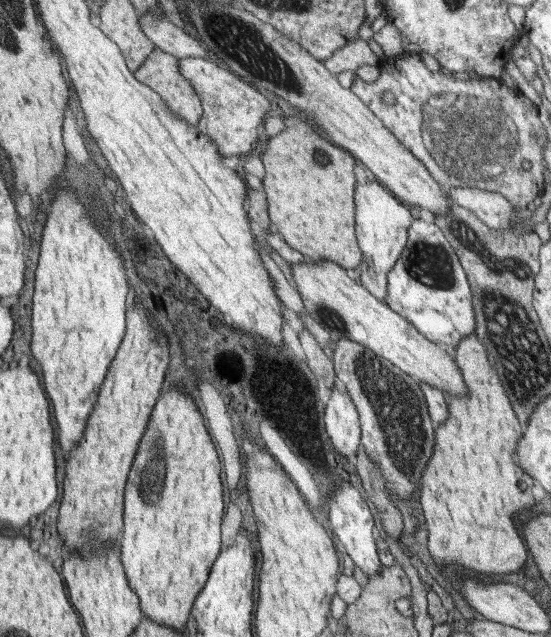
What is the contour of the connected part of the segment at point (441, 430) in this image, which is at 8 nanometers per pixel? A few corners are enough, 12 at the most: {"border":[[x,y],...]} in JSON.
{"border":[[472,333],[451,352],[468,396],[448,420],[420,502],[442,568],[518,573],[516,522],[534,479],[523,431]]}

